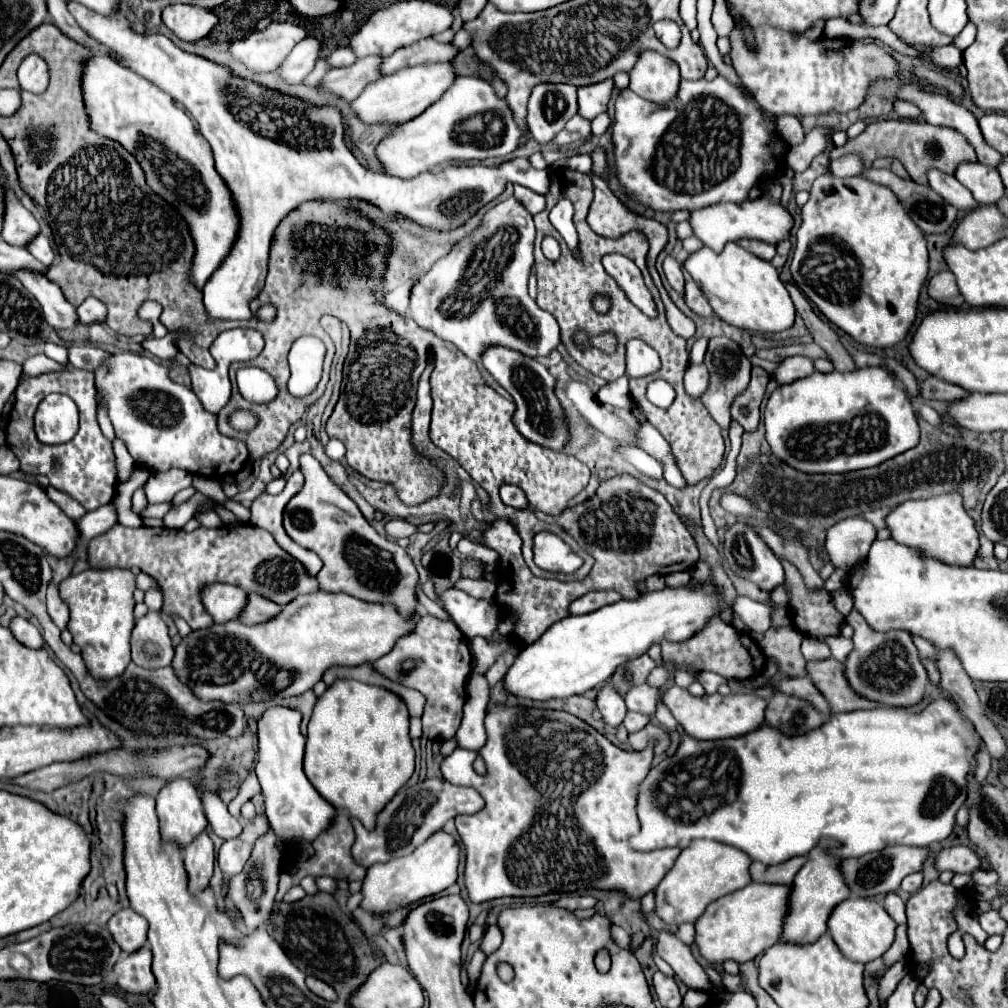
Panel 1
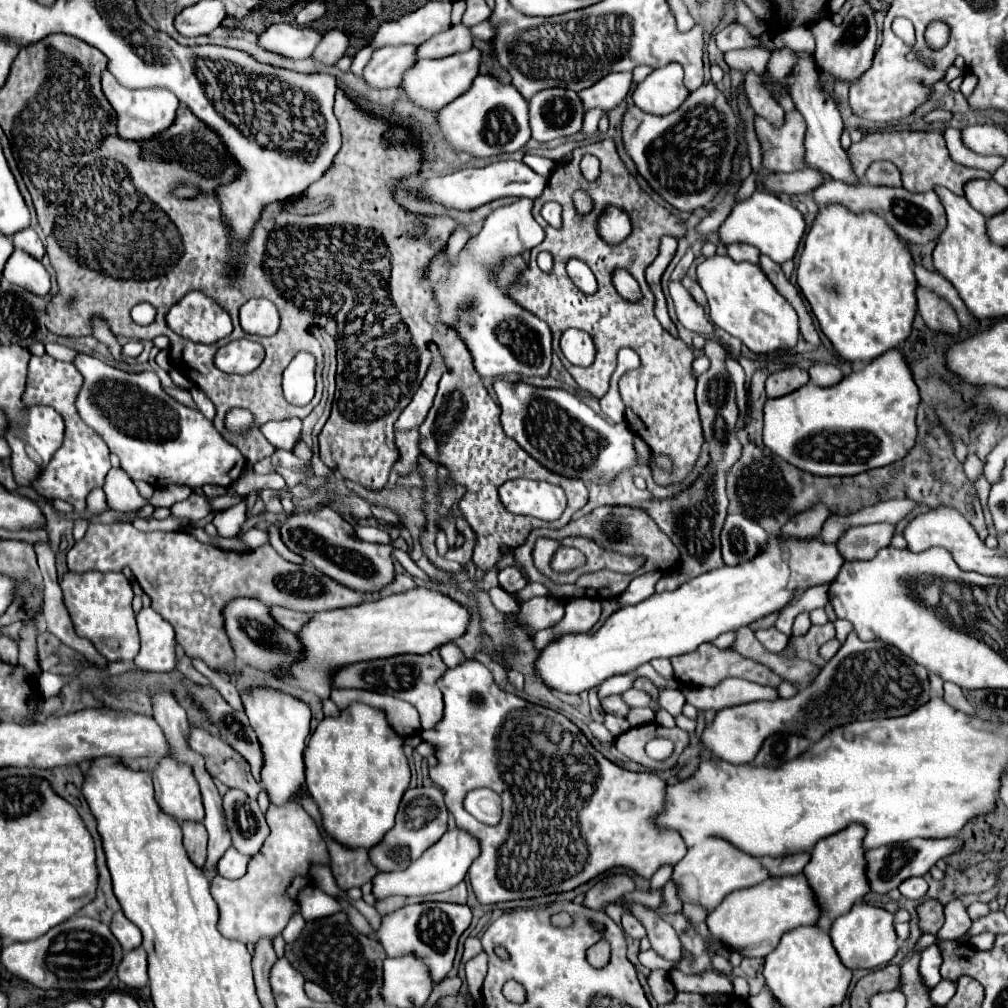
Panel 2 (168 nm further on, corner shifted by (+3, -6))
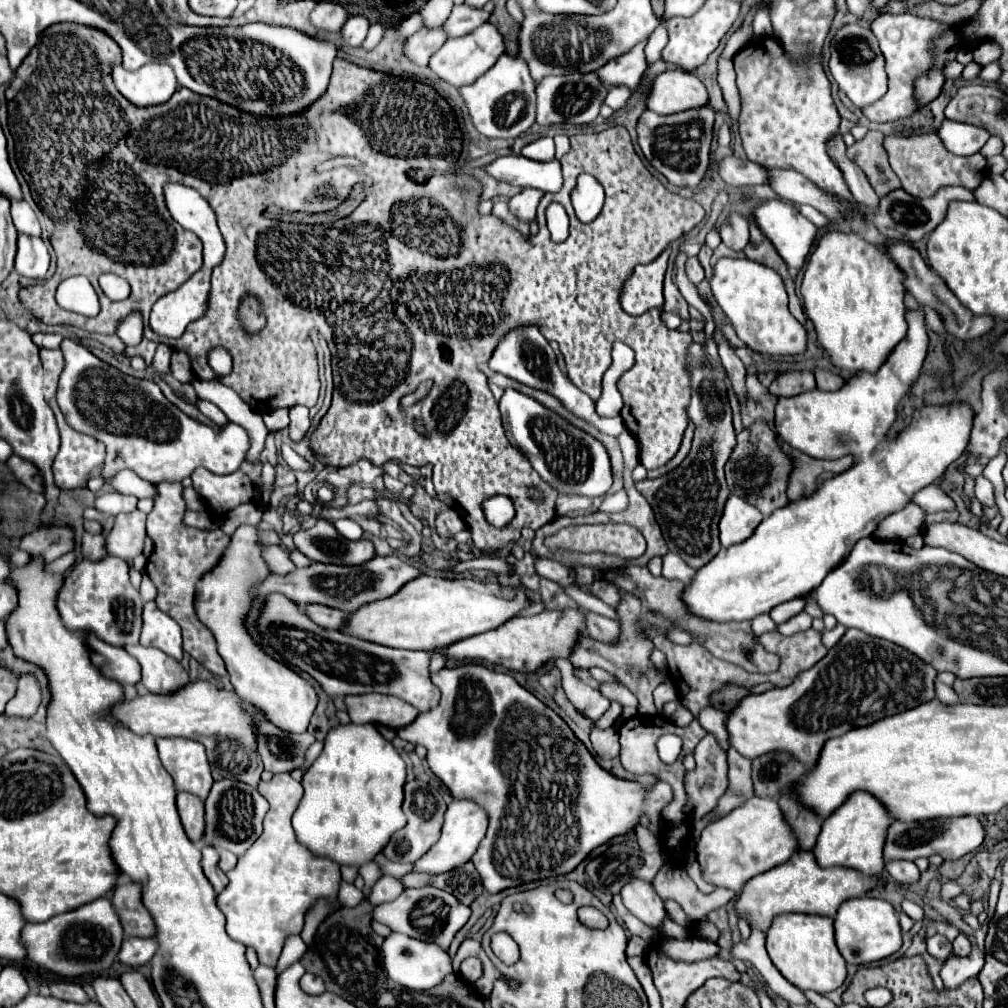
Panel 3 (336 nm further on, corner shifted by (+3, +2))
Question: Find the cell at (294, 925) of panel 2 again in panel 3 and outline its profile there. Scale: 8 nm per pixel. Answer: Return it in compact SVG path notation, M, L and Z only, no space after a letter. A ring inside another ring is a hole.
M292 934L290 938L286 938L286 946L280 954L280 960L278 960L278 966L276 966L276 972L280 974L284 968L288 968L290 964L298 962L302 958L302 954L306 952L306 944L300 940L300 934Z

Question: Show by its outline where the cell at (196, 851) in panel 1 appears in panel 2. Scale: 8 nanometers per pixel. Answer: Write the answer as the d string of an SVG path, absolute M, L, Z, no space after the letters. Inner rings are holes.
M184 820L182 822L182 832L184 832L184 848L190 856L190 860L202 868L204 860L206 860L206 828L202 822L190 822Z

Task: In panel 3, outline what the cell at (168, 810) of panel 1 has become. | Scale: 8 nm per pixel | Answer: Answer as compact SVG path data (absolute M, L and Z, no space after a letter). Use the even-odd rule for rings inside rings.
M158 738L156 746L160 762L172 776L176 790L206 800L212 786L212 774L204 746L182 738Z

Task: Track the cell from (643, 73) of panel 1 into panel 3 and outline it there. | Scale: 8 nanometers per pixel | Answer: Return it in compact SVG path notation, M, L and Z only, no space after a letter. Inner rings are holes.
M664 70L652 82L646 108L656 114L674 114L704 106L706 100L706 88L694 74L684 70Z

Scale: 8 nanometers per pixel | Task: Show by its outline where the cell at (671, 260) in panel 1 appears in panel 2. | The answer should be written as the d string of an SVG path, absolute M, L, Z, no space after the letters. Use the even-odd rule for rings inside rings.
M670 282L670 296L674 300L676 316L686 330L692 330L692 332L698 332L698 334L708 334L708 336L718 340L716 328L708 320L708 316L704 314L704 308L694 302L690 292L680 282Z

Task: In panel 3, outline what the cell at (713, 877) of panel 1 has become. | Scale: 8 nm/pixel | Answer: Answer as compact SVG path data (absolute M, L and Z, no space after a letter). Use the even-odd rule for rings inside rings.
M752 796L730 814L708 824L696 846L696 860L702 870L702 878L714 886L740 892L750 878L786 862L796 852L796 840L790 826L782 820L782 812L774 798Z

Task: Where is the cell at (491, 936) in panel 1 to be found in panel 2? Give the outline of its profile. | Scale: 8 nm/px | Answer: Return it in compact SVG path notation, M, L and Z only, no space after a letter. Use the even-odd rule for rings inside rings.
M478 954L476 958L472 958L464 970L466 970L466 982L468 982L468 990L472 994L472 998L476 1002L482 1002L482 982L484 982L484 976L486 976L486 968L488 968L488 958L486 954Z

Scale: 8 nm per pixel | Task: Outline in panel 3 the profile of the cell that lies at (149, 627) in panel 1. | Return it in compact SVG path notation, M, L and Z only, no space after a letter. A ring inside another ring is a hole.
M146 602L142 610L144 628L140 636L142 646L154 646L164 654L182 660L182 636L178 622L162 612L156 602Z

